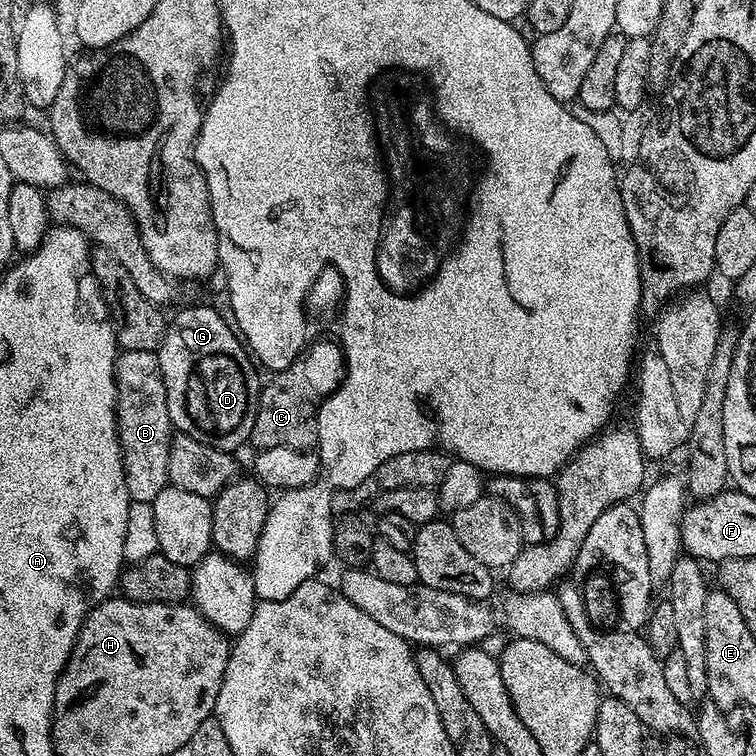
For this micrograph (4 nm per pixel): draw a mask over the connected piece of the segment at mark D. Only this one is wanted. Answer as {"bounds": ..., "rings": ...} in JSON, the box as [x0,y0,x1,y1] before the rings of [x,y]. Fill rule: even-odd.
{"bounds":[175,358,262,453],"rings":[[[208,358],[204,364],[190,366],[188,376],[202,376],[200,394],[194,398],[182,398],[182,424],[175,429],[177,433],[197,437],[226,453],[249,443],[262,387],[262,376],[257,373],[255,363],[234,366],[234,362],[238,360]]]}

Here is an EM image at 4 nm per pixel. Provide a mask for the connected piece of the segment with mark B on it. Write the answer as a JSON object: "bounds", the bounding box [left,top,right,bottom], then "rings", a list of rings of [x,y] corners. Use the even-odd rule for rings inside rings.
{"bounds":[116,350,173,504],"rings":[[[146,350],[121,351],[116,357],[116,436],[120,439],[120,457],[124,460],[124,481],[129,501],[151,504],[161,490],[169,487],[168,463],[173,435],[159,355]]]}

